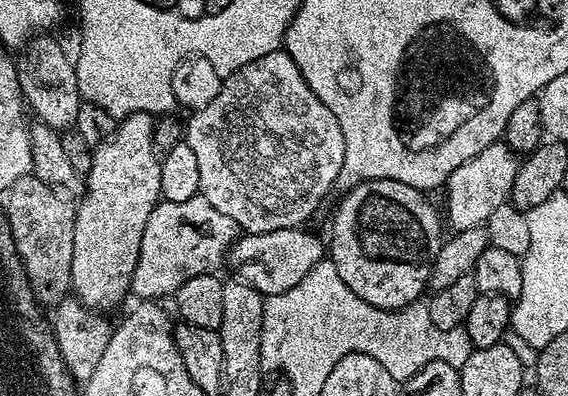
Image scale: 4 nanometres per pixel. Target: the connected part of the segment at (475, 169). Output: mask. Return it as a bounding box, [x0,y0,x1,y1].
[444,143,519,231]

